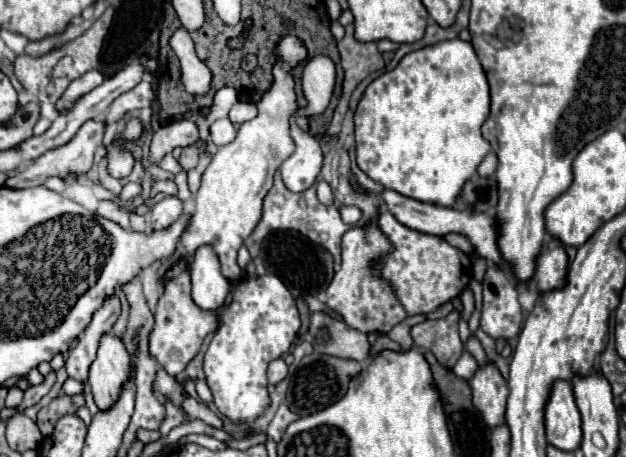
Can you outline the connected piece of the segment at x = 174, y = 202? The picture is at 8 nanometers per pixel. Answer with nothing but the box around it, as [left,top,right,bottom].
[150,197,182,231]

